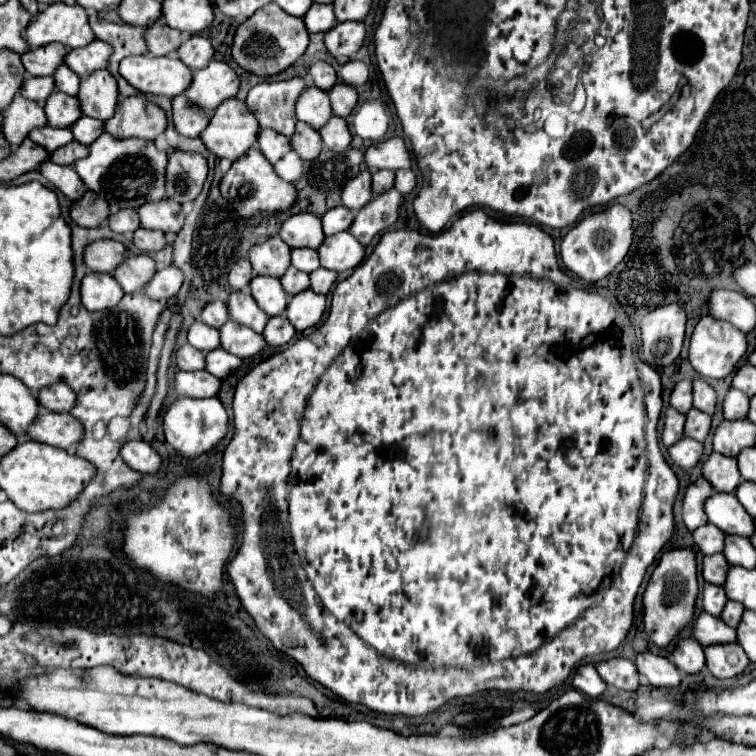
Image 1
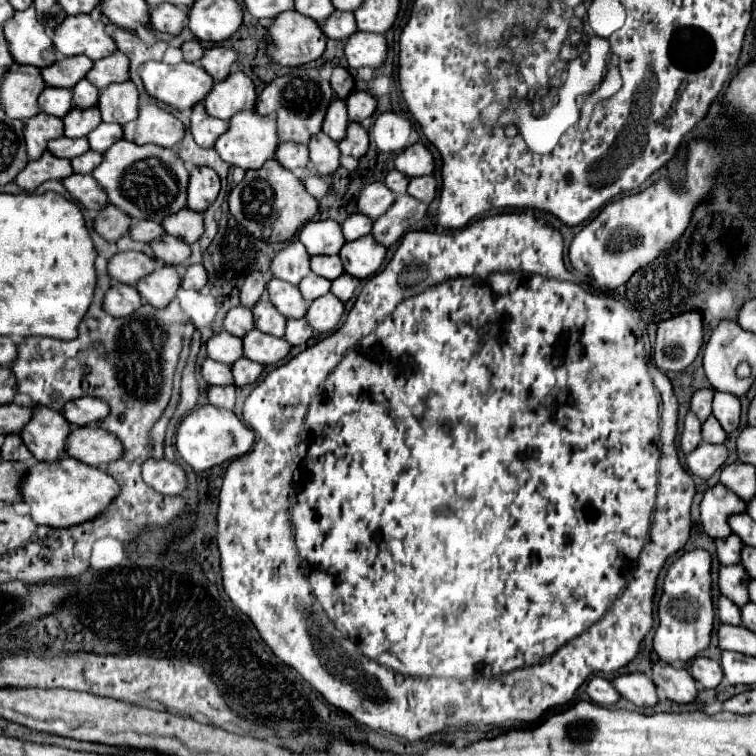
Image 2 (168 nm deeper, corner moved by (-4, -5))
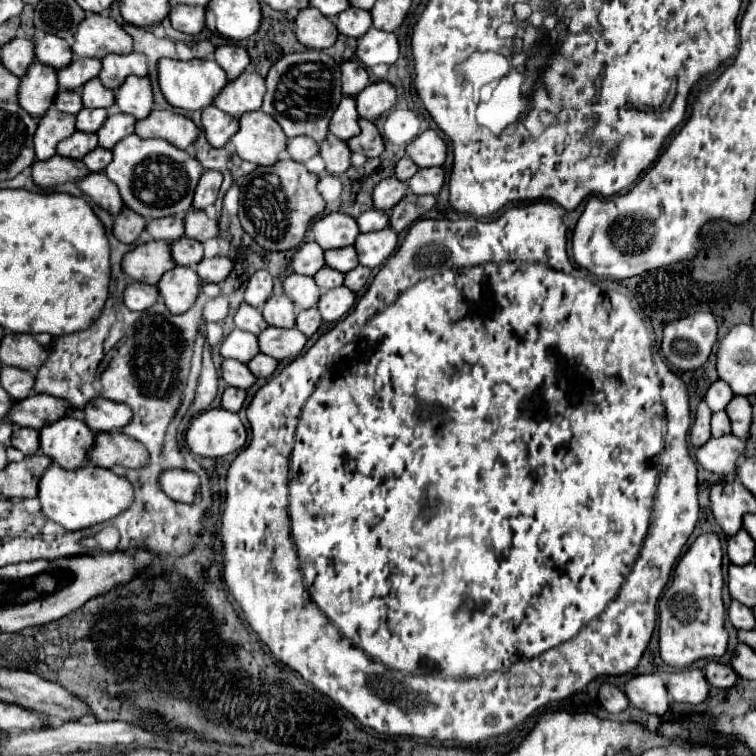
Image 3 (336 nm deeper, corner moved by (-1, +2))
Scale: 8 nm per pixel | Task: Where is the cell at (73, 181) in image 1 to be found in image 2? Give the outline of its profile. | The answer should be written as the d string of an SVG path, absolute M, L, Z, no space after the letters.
M73 175L63 181L65 189L89 211L101 211L109 205L105 189L91 175Z

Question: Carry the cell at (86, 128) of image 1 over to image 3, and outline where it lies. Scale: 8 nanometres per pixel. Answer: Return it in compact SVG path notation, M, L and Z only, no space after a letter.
M112 112L106 122L102 124L102 130L98 130L98 144L102 148L112 148L118 140L126 138L128 134L134 132L134 122L136 118L130 114L122 114L122 112Z

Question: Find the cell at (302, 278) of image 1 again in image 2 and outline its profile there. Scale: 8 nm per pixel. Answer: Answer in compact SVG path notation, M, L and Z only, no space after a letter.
M309 273L301 283L299 283L301 295L305 297L305 301L313 303L317 297L325 295L331 291L331 281L325 277L317 277L315 273Z

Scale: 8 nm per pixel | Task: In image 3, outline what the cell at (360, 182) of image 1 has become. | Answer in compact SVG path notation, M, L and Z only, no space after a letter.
M390 176L390 178L380 180L380 182L374 186L374 192L372 192L374 208L376 208L376 210L382 210L382 212L388 212L394 204L400 202L400 198L404 196L404 192L406 192L406 186L404 186L404 182L400 182L398 178Z

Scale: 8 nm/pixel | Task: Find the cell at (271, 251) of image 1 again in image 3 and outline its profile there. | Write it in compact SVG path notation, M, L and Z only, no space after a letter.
M304 242L294 252L294 258L290 260L290 270L304 276L314 276L324 266L324 250L316 242Z

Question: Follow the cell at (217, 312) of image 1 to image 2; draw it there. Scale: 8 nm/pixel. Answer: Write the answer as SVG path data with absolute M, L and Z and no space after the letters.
M235 307L227 313L225 321L223 321L223 329L235 337L245 337L245 333L255 329L255 321L253 321L253 311L247 307Z

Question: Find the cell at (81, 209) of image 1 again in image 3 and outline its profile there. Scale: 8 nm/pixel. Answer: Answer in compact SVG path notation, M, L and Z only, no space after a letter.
M122 208L120 214L114 218L112 234L124 244L136 242L142 230L144 230L144 218L130 208Z

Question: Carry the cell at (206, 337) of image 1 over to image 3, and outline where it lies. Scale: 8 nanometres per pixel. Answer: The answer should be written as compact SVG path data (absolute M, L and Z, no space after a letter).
M232 330L220 344L220 356L222 358L234 358L238 362L248 362L252 356L260 352L258 338L250 332Z

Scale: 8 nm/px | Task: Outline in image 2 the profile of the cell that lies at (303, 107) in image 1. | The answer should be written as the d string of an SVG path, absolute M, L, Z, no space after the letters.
M335 99L333 105L329 105L329 113L325 115L323 133L327 133L333 141L341 141L347 133L347 125L349 125L347 105L343 99Z

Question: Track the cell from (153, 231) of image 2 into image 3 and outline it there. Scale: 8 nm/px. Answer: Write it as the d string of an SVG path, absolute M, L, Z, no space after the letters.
M184 214L150 220L150 222L146 222L146 232L150 234L152 240L166 240L166 242L178 240L184 236L182 218L184 218Z

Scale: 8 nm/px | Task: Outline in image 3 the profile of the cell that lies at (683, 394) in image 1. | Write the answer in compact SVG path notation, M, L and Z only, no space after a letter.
M716 380L714 384L710 384L710 388L704 394L704 402L710 406L712 412L724 410L726 404L734 398L734 392L730 390L728 384L724 384L722 380Z

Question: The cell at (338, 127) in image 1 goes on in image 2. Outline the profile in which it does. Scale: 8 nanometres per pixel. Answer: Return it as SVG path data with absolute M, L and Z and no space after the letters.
M349 123L347 137L339 143L341 155L351 155L355 159L361 159L369 151L369 133L359 123Z

